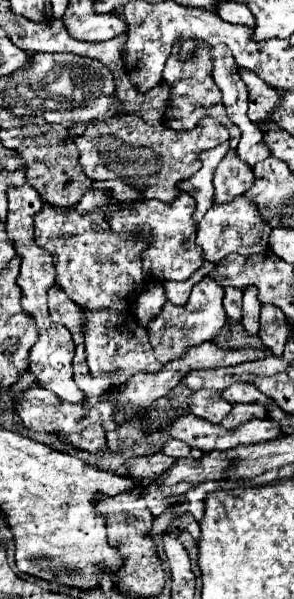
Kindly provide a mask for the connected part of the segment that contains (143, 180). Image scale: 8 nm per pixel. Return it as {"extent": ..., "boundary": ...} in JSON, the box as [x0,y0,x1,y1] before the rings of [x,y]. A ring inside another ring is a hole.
{"extent":[69,115,229,203],"boundary":[[[117,115],[111,119],[77,123],[69,129],[69,137],[79,149],[79,163],[89,179],[119,179],[125,185],[137,187],[147,199],[173,203],[181,193],[179,181],[189,179],[201,167],[199,153],[227,141],[229,133],[211,117],[203,117],[191,131],[173,131],[163,125],[149,125],[139,115]]]}

